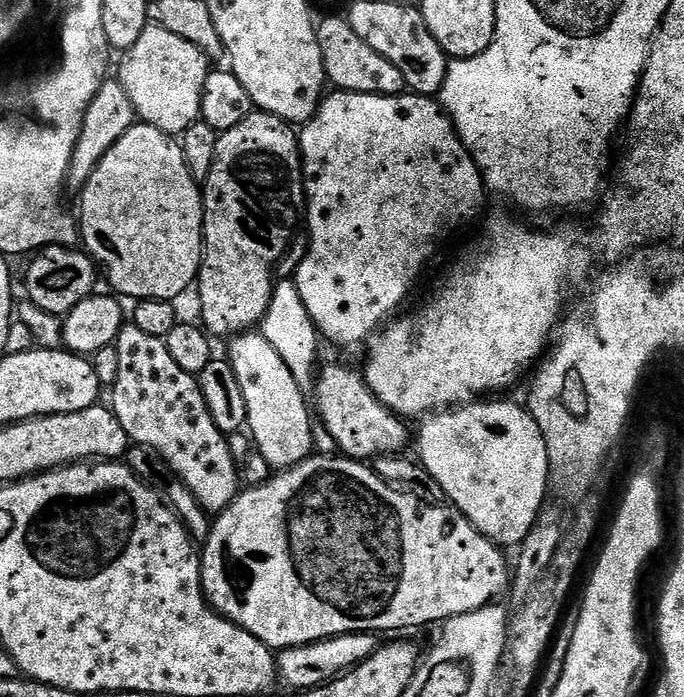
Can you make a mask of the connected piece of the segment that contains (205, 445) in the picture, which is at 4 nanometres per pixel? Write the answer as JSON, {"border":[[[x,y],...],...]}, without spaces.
{"border":[[[131,322],[121,328],[114,346],[118,350],[118,382],[110,385],[110,407],[129,441],[154,449],[168,463],[168,472],[188,487],[206,511],[223,512],[242,488],[238,460],[232,457],[229,437],[218,430],[206,406],[199,379],[170,358],[163,340],[142,334]]]}

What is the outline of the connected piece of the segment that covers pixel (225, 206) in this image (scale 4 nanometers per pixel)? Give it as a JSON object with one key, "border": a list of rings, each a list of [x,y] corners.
{"border":[[[254,110],[234,130],[226,130],[219,133],[216,141],[216,157],[212,163],[212,169],[207,180],[202,184],[202,195],[204,197],[204,263],[200,265],[198,277],[198,289],[200,288],[200,316],[203,327],[207,329],[213,337],[228,336],[235,338],[249,330],[255,329],[263,320],[270,306],[274,277],[272,271],[276,268],[276,263],[284,256],[284,251],[288,248],[288,243],[292,240],[292,235],[296,232],[296,227],[301,227],[302,217],[306,212],[306,197],[304,195],[304,162],[300,158],[300,142],[298,132],[288,121],[278,118],[269,112]]]}

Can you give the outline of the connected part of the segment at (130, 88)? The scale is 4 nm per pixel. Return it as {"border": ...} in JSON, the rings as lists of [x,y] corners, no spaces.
{"border":[[[149,23],[146,26],[146,30],[142,30],[142,38],[138,38],[138,42],[134,42],[134,46],[127,49],[124,61],[120,64],[120,73],[118,73],[118,79],[120,85],[126,90],[126,94],[130,94],[130,102],[134,102],[134,110],[137,117],[143,123],[154,126],[158,130],[167,132],[169,134],[182,134],[191,124],[197,123],[200,120],[200,107],[202,106],[202,90],[206,86],[206,78],[210,71],[210,61],[207,56],[204,55],[202,50],[198,50],[198,46],[194,46],[194,42],[186,42],[186,38],[178,38],[178,34],[170,34],[170,30],[166,30],[160,24]]]}

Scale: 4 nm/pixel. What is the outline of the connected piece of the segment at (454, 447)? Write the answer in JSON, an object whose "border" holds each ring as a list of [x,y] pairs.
{"border":[[[484,398],[479,402],[469,402],[453,407],[451,410],[440,410],[435,414],[429,415],[423,421],[424,424],[420,428],[420,437],[415,437],[414,448],[420,451],[418,455],[419,463],[424,465],[424,469],[433,476],[438,482],[438,486],[442,486],[445,497],[470,520],[475,526],[484,526],[482,524],[525,524],[531,525],[541,516],[542,509],[545,507],[544,495],[550,492],[550,469],[548,466],[548,447],[544,441],[544,435],[540,429],[540,424],[534,419],[532,413],[527,407],[511,404],[510,401],[504,400],[508,398]]]}

